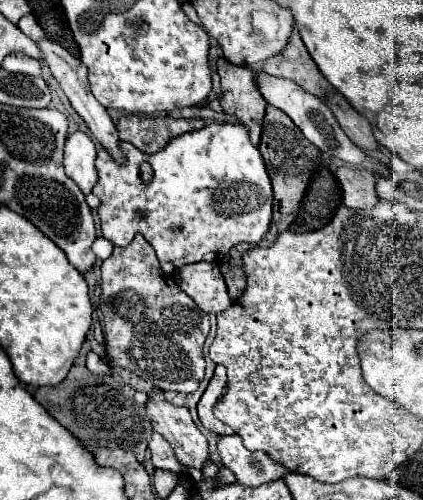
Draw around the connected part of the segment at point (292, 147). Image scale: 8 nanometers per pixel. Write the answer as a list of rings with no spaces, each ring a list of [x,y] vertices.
[[[274,106],[266,108],[260,152],[264,156],[264,162],[266,162],[270,180],[272,180],[272,188],[274,188],[274,218],[272,218],[272,224],[270,224],[266,238],[260,242],[262,246],[270,246],[278,238],[278,234],[284,232],[298,216],[300,202],[302,202],[306,186],[308,186],[308,182],[310,182],[318,162],[320,162],[322,152],[316,146],[312,146],[312,142],[308,142],[304,138],[300,128],[282,110],[278,110]]]

